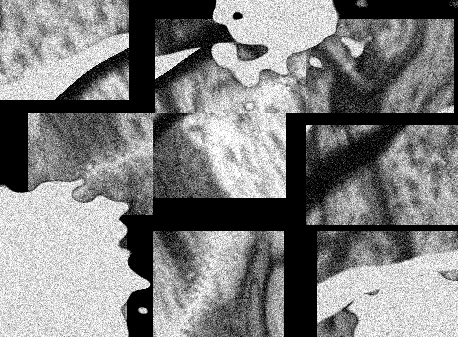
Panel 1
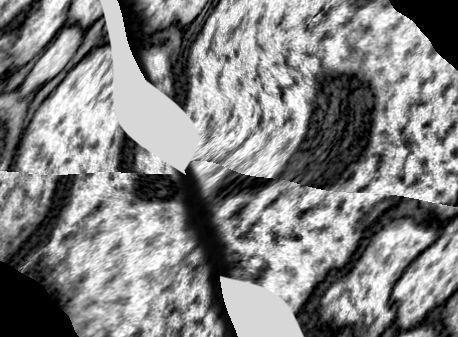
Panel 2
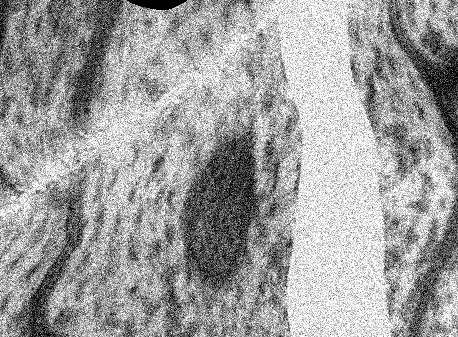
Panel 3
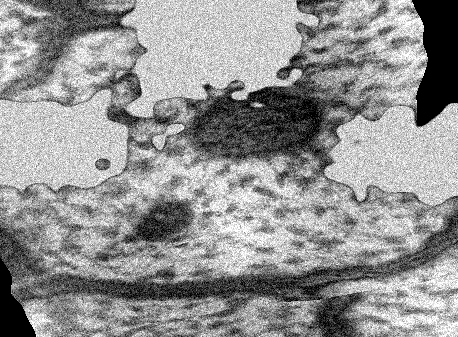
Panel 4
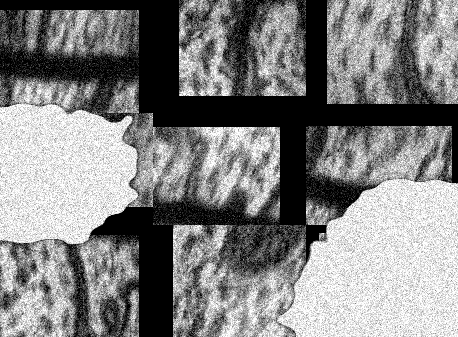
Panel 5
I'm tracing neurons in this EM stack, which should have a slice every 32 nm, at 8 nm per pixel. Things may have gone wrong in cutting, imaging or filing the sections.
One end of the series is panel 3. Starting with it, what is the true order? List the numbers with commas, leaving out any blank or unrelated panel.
3, 5, 1, 4, 2

